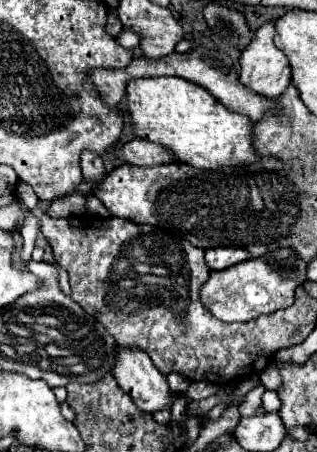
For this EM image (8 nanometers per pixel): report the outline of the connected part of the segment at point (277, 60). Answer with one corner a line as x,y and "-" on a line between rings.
274,21
264,23
240,55
240,83
268,99
280,97
290,85
290,67
284,53
274,47

